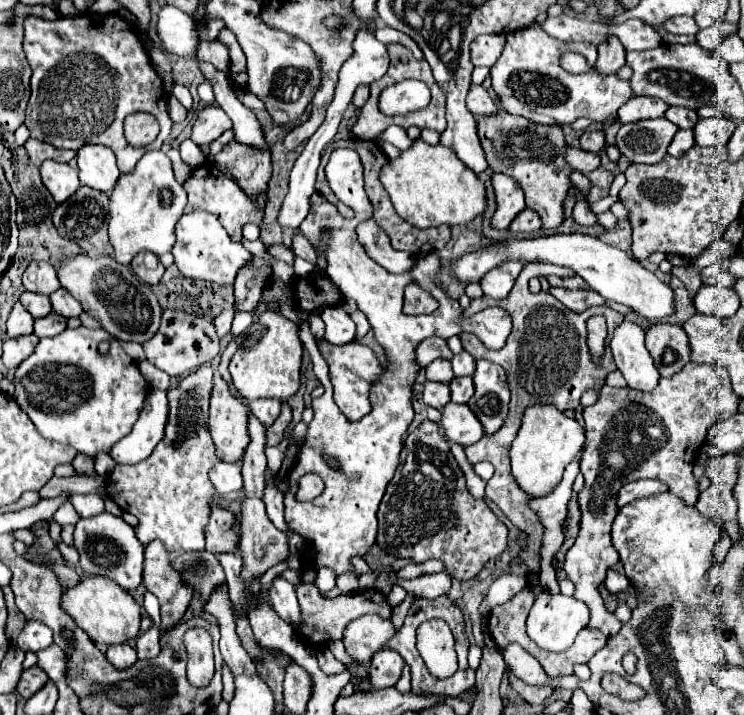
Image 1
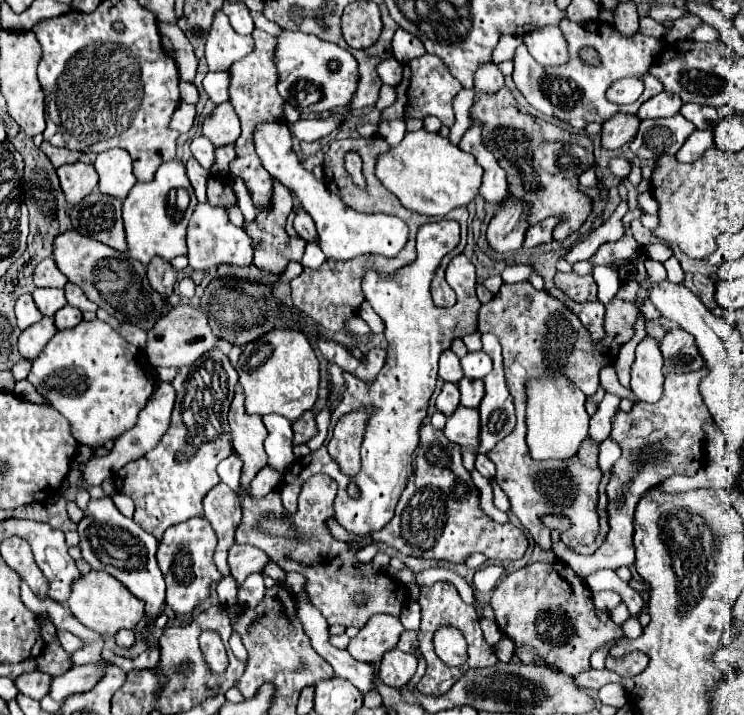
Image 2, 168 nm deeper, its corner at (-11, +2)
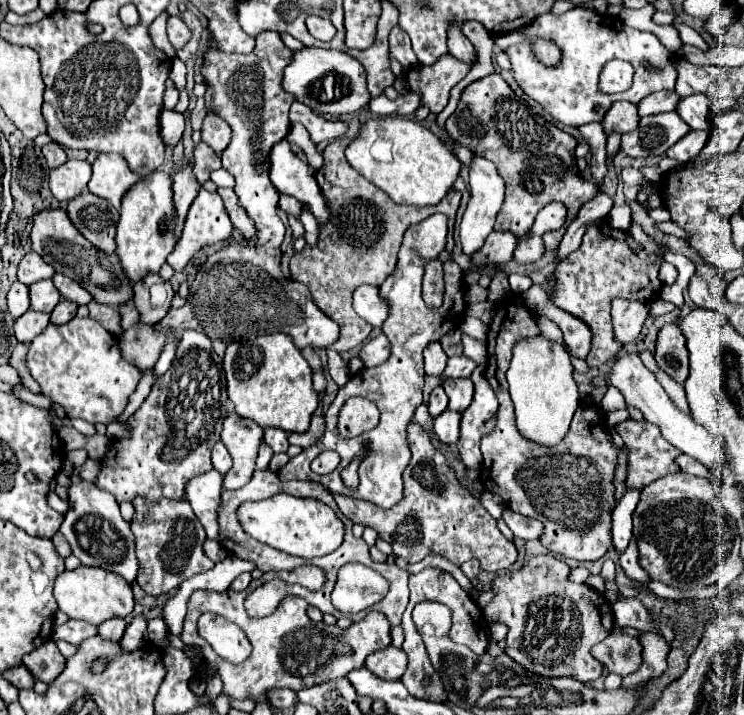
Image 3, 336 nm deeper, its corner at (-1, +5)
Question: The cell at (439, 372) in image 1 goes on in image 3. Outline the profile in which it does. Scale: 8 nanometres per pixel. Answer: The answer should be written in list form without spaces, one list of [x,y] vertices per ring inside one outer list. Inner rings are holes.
[[[431,342],[425,350],[423,350],[423,358],[425,358],[425,372],[429,376],[441,376],[447,364],[447,356],[441,348],[439,342]]]

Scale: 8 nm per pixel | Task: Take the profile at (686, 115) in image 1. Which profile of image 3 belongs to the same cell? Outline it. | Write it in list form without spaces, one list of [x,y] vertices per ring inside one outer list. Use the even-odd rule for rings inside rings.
[[[693,94],[679,102],[677,114],[693,128],[693,130],[709,130],[709,122],[713,116],[711,98],[705,94]]]

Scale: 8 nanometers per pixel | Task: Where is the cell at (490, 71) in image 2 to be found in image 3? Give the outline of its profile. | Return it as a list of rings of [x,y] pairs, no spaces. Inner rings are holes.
[[[453,22],[449,26],[449,34],[447,34],[447,42],[449,42],[449,52],[451,56],[455,56],[457,60],[463,60],[463,62],[475,62],[477,60],[477,54],[475,54],[475,48],[473,44],[463,36],[461,28],[457,28]]]

